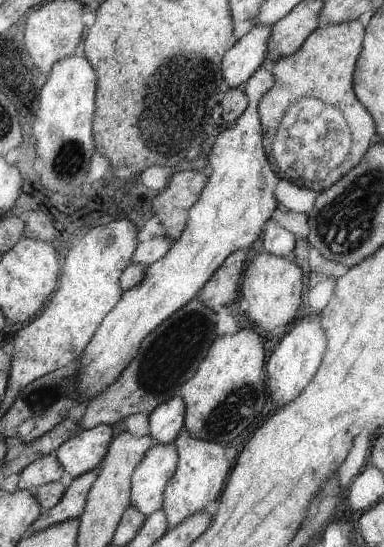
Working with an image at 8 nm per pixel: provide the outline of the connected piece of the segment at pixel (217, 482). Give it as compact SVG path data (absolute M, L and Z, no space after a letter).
M185 427L182 428L173 443L179 451L179 466L175 476L168 482L167 488L164 490L162 509L171 529L180 525L187 517L191 517L195 513L203 513L211 500L217 501L225 482L228 482L229 472L232 472L231 464L229 464L221 444L197 439Z

